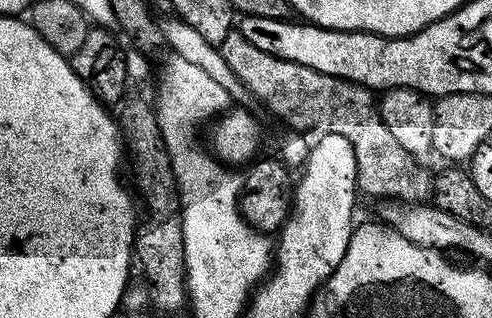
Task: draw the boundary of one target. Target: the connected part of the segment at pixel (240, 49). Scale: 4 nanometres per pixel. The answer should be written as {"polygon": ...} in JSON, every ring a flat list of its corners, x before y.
{"polygon":[[231,30,228,38,224,38,224,42,220,45,224,62,228,62,228,67,232,69,232,74,236,74,236,78,240,78,240,82,246,87,247,93,251,97,255,96,272,115,278,120,283,120,288,127,294,128,290,130,302,130,298,128,315,128,315,133,321,134,331,132,332,134,341,134,343,138,348,138,348,142,352,142,354,153,356,154,356,162,358,163,358,186,357,191,362,192,366,196,386,196,390,202,426,202,431,199,434,190,434,176,426,168,421,168,419,161,408,150,404,150,404,146,400,146,400,142,396,142,395,136,392,135,392,130,388,130,388,126,382,117,382,109,379,101,376,99,375,93,371,89,366,88,363,84,353,84,351,80,341,80,332,74,320,74,320,70,312,70,308,66,300,66,296,62,288,62,284,58,276,58,272,54,264,54,264,50,256,50,252,46,252,42,248,42,248,38,244,38,244,34,240,34,236,30]]}

